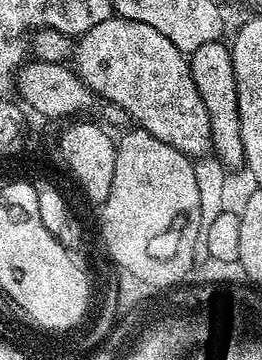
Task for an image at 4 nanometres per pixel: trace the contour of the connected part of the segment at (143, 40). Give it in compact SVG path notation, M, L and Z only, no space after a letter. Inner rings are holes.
M113 16L75 39L71 65L105 103L122 108L139 129L199 160L213 149L212 125L192 79L189 59L150 24Z

